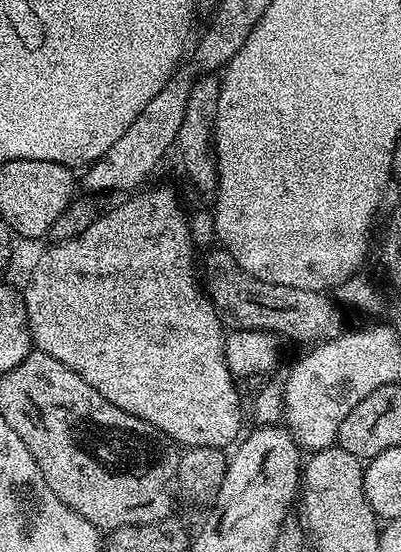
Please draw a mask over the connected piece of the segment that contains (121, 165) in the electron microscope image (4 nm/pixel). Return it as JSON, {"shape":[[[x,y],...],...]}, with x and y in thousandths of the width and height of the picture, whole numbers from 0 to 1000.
{"shape":[[[439,127],[419,143],[419,150],[409,150],[399,172],[389,172],[389,179],[379,179],[379,187],[369,187],[369,194],[349,201],[329,230],[319,230],[319,237],[309,237],[309,245],[299,245],[299,252],[289,252],[289,259],[269,266],[264,279],[217,304],[224,308],[207,321],[202,315],[202,341],[207,335],[217,342],[207,344],[224,353],[237,353],[234,350],[249,348],[252,342],[277,342],[284,350],[304,350],[302,353],[342,344],[352,337],[344,333],[401,295],[404,283],[421,270],[436,268],[449,221],[459,216],[459,194],[469,194],[469,172],[484,149],[474,132],[449,132]]]}

